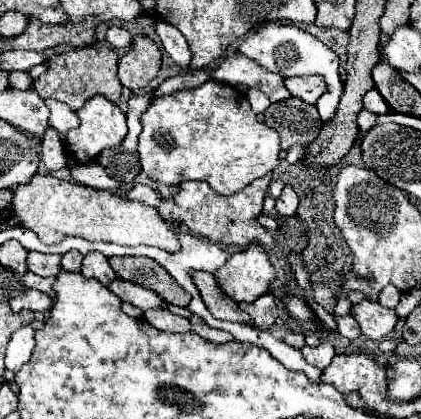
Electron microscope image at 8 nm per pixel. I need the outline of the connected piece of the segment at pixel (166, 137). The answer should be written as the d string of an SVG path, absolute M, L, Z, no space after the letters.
M207 81L197 89L183 89L163 99L155 99L141 115L143 131L139 135L137 151L141 155L143 173L163 185L179 185L187 179L207 181L219 195L231 195L247 187L251 181L271 173L279 165L279 135L265 123L257 121L249 101L231 85Z

